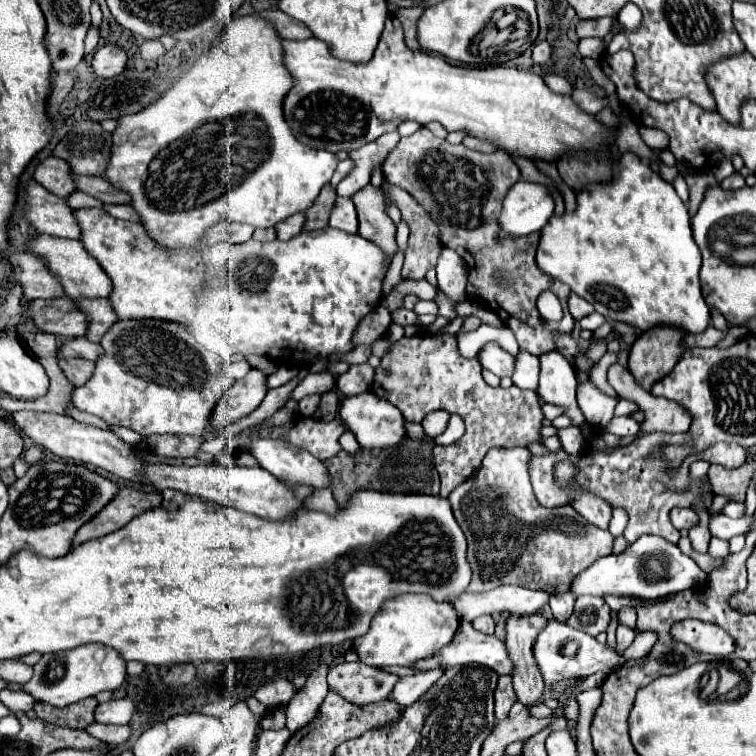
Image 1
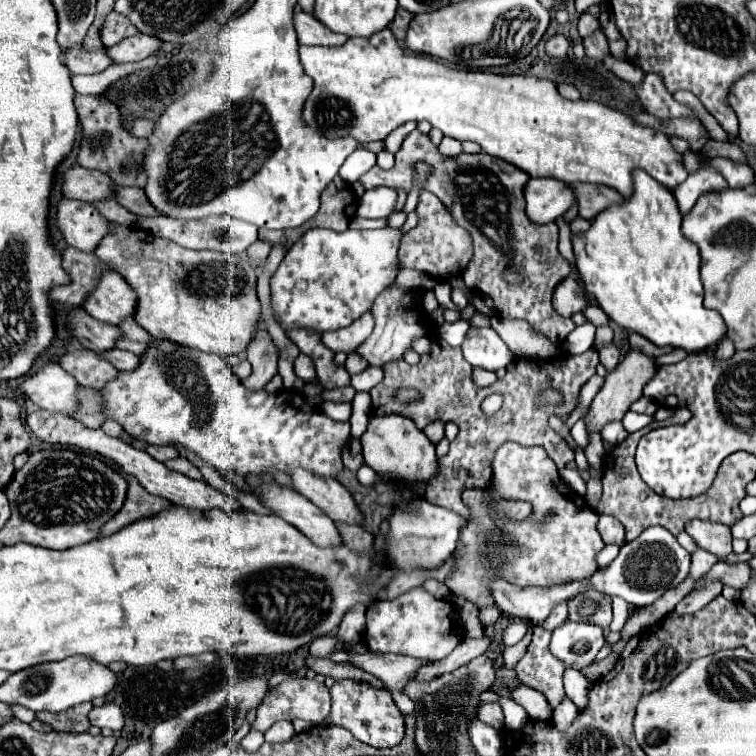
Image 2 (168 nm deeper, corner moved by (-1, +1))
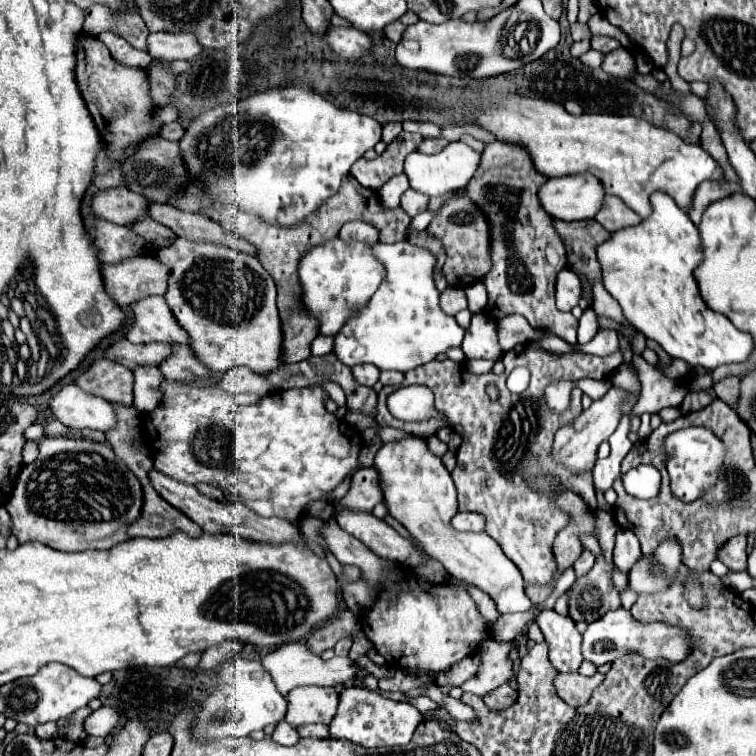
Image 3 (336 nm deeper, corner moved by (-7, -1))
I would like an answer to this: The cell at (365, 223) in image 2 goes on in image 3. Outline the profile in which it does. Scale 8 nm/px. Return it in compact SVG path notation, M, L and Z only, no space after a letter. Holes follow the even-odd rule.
M356 221L356 223L346 223L340 229L340 239L342 241L360 241L366 245L374 245L378 241L378 231L376 227L372 229L372 225Z

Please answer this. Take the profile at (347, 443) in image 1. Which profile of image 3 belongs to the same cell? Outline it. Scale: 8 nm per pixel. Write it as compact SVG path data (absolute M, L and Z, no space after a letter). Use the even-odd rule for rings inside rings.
M360 469L354 473L352 485L346 497L338 501L336 511L332 513L332 519L336 519L342 507L352 511L372 511L378 503L384 503L384 495L380 489L380 477L376 469Z

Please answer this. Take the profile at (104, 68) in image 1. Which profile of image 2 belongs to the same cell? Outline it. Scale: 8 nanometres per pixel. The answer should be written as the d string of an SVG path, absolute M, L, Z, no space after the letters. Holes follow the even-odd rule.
M136 33L132 37L122 39L114 47L108 47L106 53L114 63L134 63L154 55L158 49L160 49L160 41L156 37Z

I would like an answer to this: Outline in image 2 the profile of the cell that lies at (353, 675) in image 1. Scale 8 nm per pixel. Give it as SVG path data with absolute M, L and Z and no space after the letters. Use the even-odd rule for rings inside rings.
M340 679L330 687L332 711L324 725L340 725L348 729L356 739L372 747L394 747L404 737L404 719L398 707L392 701L392 695L386 689L372 687L356 679Z

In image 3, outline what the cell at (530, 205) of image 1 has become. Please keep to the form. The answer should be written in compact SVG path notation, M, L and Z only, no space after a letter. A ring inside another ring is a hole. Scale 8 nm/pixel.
M590 173L548 179L540 189L544 209L562 221L594 219L604 201L604 187Z

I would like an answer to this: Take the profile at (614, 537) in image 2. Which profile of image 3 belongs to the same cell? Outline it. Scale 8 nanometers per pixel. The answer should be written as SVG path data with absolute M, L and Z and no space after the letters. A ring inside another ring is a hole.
M620 529L616 533L616 547L614 547L614 565L628 575L628 571L634 567L634 563L642 557L640 551L640 541L638 537L628 531L628 529Z

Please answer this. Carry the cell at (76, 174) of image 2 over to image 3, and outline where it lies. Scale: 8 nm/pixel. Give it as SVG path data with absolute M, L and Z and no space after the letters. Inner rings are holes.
M126 187L98 191L92 199L92 209L100 219L116 225L132 227L136 221L148 215L148 199L132 193Z

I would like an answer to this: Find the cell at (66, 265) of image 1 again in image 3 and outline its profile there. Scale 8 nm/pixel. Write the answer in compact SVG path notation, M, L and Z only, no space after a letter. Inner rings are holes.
M146 297L132 305L134 317L126 337L132 343L178 343L190 345L190 337L178 325L174 313L166 305L164 297Z

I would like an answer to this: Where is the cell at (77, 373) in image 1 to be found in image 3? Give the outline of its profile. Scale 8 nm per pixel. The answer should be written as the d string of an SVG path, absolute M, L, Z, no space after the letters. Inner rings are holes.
M94 361L90 369L78 377L76 385L80 385L80 389L86 393L102 397L110 403L132 405L134 375L130 369L124 369L124 365L118 365L114 361Z

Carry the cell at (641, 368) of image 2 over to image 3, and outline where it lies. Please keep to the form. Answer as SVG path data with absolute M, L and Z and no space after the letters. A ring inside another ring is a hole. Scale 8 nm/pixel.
M612 387L602 399L594 401L588 409L584 409L580 413L580 417L576 417L572 423L560 427L556 431L556 437L554 437L554 447L552 447L552 459L556 463L562 463L564 467L572 469L574 473L580 473L580 471L592 471L594 463L596 463L596 451L598 451L598 445L602 441L608 441L608 437L616 431L616 425L620 423L620 405L622 401L626 399L626 391L620 389L620 387Z

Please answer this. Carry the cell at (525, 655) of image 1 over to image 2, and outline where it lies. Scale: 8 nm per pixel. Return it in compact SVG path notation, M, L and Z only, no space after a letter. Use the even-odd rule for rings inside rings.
M562 603L562 605L556 605L556 607L554 607L554 611L552 611L552 613L546 617L546 621L542 623L542 627L546 627L548 631L552 631L556 625L564 623L564 621L566 621L566 617L568 617L566 603Z

